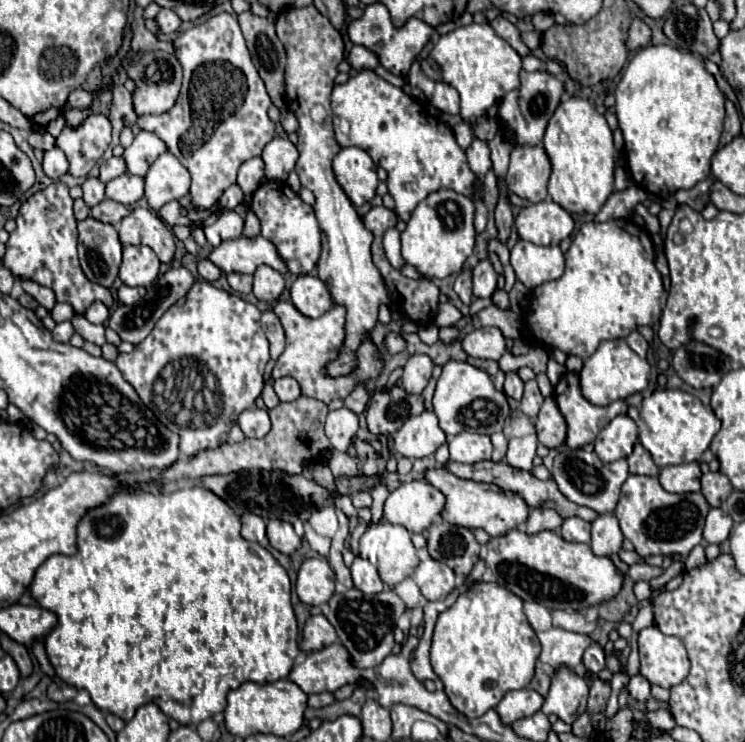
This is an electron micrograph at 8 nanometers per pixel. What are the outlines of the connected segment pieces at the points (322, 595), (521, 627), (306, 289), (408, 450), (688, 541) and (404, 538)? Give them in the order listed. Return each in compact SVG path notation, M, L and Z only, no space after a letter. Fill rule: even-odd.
M307 558L295 582L295 592L299 600L307 606L321 606L325 604L335 592L335 574L325 558Z
M475 582L459 594L451 608L439 614L431 646L431 666L443 680L445 694L449 696L451 704L467 718L477 718L495 708L509 690L529 686L539 652L541 646L523 612L523 600L497 582Z
M303 274L291 284L291 302L309 318L319 318L333 306L333 298L325 282L311 274Z
M423 412L419 416L407 418L403 426L395 432L395 452L405 458L425 458L433 454L447 438L437 424L435 412Z
M629 476L621 488L621 498L615 508L619 528L627 540L633 542L641 556L667 556L671 552L687 556L701 540L709 504L701 492L671 494L663 490L657 478Z
M379 522L379 524L369 526L365 530L365 534L359 540L359 556L369 560L377 568L381 580L389 588L395 588L401 580L409 578L413 574L413 570L417 568L417 564L419 564L417 548L411 542L411 532L407 532L403 526L389 524L389 522Z

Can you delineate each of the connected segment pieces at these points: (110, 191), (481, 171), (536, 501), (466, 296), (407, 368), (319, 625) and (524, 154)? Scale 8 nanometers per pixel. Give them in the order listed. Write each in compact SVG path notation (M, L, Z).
M121 174L105 184L105 196L109 200L121 202L125 206L131 206L137 200L141 200L143 192L145 192L143 178L133 176L133 174Z
M475 138L471 146L465 150L467 152L467 162L469 168L477 174L477 178L483 178L491 170L491 158L489 158L489 148L487 142Z
M483 460L483 462L475 462L475 464L459 464L459 462L447 462L449 472L453 472L459 478L467 478L467 480L475 480L475 482L487 482L487 484L497 484L503 490L511 490L515 494L519 494L529 508L553 508L561 518L571 518L571 516L579 516L587 522L593 522L597 518L597 512L591 508L583 508L577 506L573 502L569 502L559 488L555 486L553 480L539 480L535 478L531 472L525 470L515 470L513 466L507 466L507 462L493 462L493 460Z
M461 270L461 274L457 274L457 280L453 284L453 290L459 294L459 298L465 304L471 304L473 294L471 294L471 270Z
M425 354L411 356L403 366L403 376L401 376L403 388L409 394L421 394L431 378L431 370L433 370L433 362L429 356Z
M311 616L303 626L303 638L299 642L301 652L311 654L315 650L321 650L323 646L329 646L337 640L335 628L329 624L329 620L321 616Z
M515 146L511 152L509 170L505 174L507 188L531 202L547 200L547 180L551 162L543 146Z

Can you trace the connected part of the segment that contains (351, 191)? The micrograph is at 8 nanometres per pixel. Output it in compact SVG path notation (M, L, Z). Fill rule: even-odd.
M355 146L341 148L333 158L333 174L353 206L371 202L377 190L377 170L371 156Z

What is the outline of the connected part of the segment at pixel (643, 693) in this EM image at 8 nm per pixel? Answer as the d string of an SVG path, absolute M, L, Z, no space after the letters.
M633 676L633 678L629 678L627 690L629 690L629 696L631 696L633 700L637 700L637 702L645 702L645 700L651 698L649 682L647 682L647 678L643 678L643 676Z

